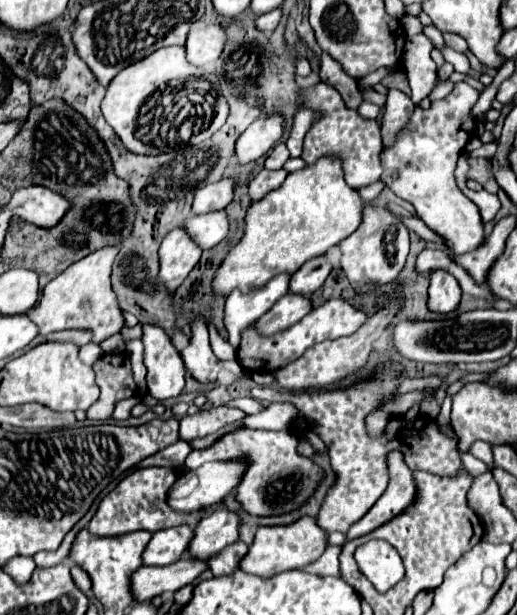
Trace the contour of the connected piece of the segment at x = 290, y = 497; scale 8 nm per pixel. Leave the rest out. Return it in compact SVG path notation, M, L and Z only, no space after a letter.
M254 428L232 430L204 450L192 450L190 456L186 458L186 468L196 470L202 464L214 460L248 462L248 468L234 490L238 504L248 514L254 516L276 516L302 508L316 492L318 484L324 480L324 470L312 458L298 454L298 438L290 430L280 430L280 432L254 430Z

